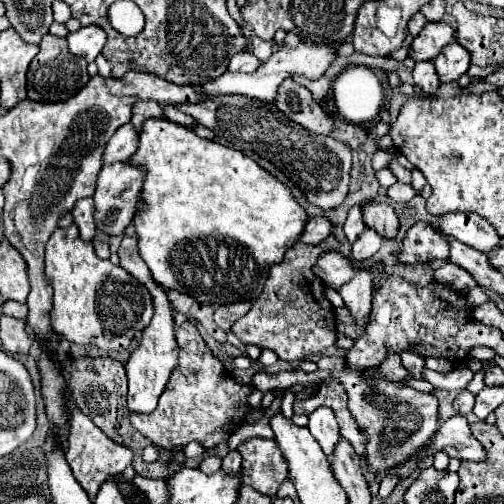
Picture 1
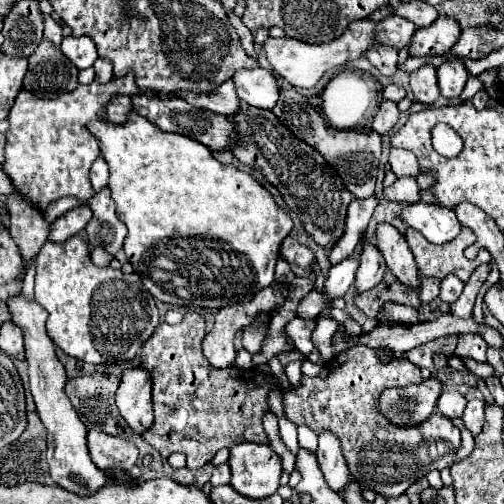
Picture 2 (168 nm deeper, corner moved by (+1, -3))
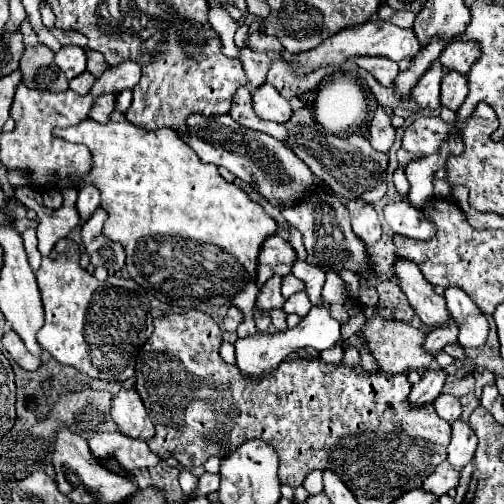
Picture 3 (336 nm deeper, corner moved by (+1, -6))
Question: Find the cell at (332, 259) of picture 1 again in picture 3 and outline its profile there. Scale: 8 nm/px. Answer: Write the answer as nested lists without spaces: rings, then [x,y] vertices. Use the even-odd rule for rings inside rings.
[[[271,236],[265,240],[259,256],[259,284],[265,284],[273,274],[287,276],[291,272],[291,266],[297,260],[297,252],[293,246],[283,240],[281,236]]]

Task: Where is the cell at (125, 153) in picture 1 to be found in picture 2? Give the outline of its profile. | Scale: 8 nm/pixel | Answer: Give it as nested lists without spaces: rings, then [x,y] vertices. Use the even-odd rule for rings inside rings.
[[[99,157],[99,159],[95,159],[95,163],[91,167],[91,187],[93,187],[93,191],[99,193],[107,185],[107,179],[109,179],[109,167]]]

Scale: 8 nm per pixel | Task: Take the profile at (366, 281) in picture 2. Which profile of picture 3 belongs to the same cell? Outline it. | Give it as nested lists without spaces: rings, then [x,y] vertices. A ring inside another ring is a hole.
[[[351,200],[347,202],[347,208],[351,214],[351,226],[357,238],[361,238],[365,246],[373,246],[381,238],[381,224],[373,206],[361,200]]]

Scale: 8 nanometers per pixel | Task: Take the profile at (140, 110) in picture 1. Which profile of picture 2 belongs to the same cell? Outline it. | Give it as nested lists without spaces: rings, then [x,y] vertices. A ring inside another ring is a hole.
[[[115,95],[113,101],[109,101],[105,115],[111,123],[125,123],[125,117],[129,111],[133,111],[131,99],[127,95]]]

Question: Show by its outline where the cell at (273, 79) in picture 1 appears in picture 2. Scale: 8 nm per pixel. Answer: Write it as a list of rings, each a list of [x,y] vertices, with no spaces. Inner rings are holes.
[[[387,15],[381,21],[373,21],[373,19],[353,21],[349,25],[349,29],[341,37],[333,39],[331,43],[309,45],[309,43],[303,43],[303,41],[293,41],[289,37],[283,37],[283,39],[269,37],[265,43],[261,43],[261,51],[265,55],[271,55],[271,65],[273,65],[273,71],[275,71],[275,75],[279,79],[289,81],[293,87],[311,89],[311,87],[315,87],[315,83],[329,69],[339,67],[339,65],[345,65],[349,61],[355,61],[367,49],[371,49],[375,43],[387,45],[387,47],[393,47],[393,49],[405,49],[409,45],[409,41],[411,41],[413,31],[415,31],[415,25],[411,21],[407,21],[403,17],[397,17],[397,15]]]

